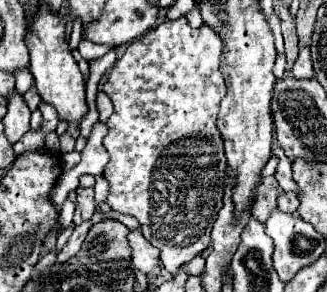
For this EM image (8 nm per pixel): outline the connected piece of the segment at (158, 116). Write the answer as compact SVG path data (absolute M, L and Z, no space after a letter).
M184 16L178 20L164 20L160 26L156 26L154 30L148 30L144 36L140 36L128 44L124 56L120 58L120 62L116 60L108 82L104 84L104 92L110 96L110 100L114 104L114 114L106 122L108 134L104 138L104 148L110 154L110 162L106 164L106 170L104 170L104 178L110 184L110 192L108 192L106 202L110 204L112 210L138 218L138 222L142 224L144 238L160 250L162 266L170 274L176 274L184 262L190 262L194 256L198 256L202 250L208 248L214 218L218 216L218 210L222 208L224 180L226 180L226 156L224 156L224 140L222 140L220 130L216 126L216 116L218 116L218 106L226 94L226 86L224 86L224 78L218 70L220 54L222 54L222 38L218 38L218 34L214 34L214 30L210 30L210 26L202 24L200 28L192 28Z

